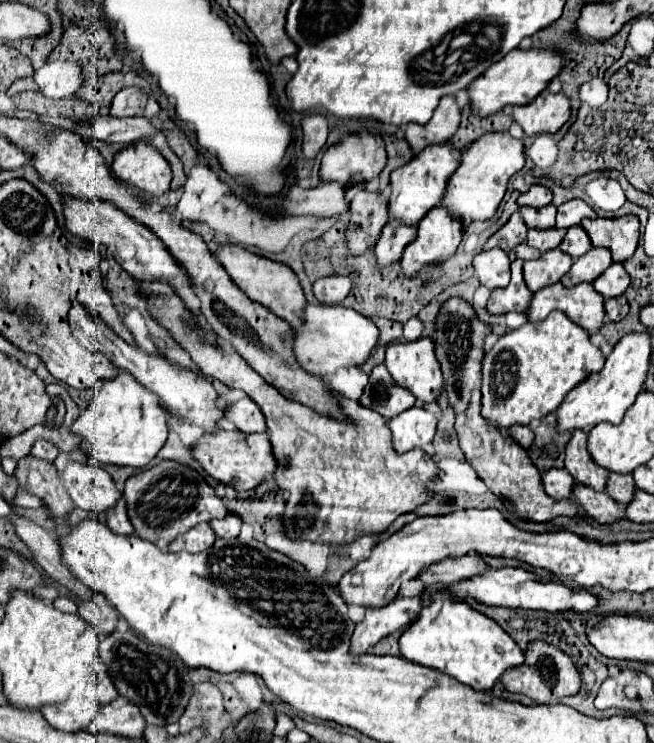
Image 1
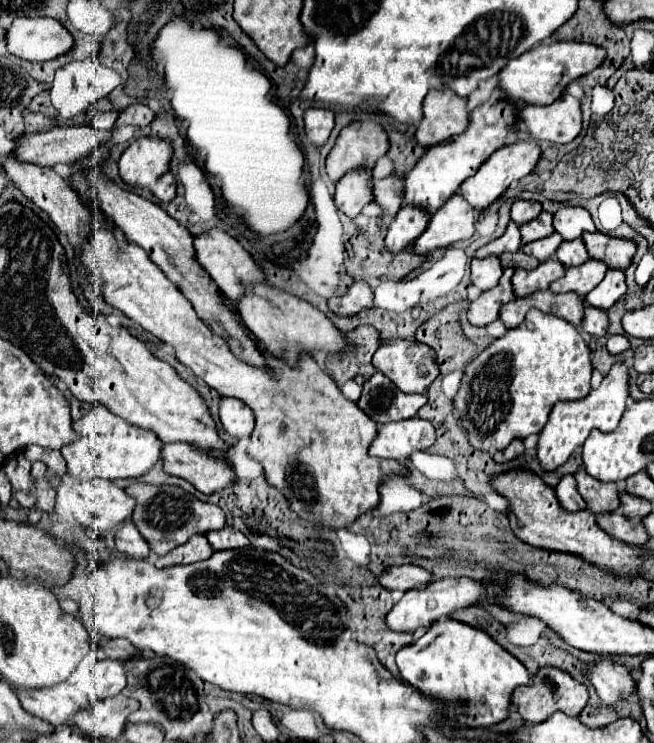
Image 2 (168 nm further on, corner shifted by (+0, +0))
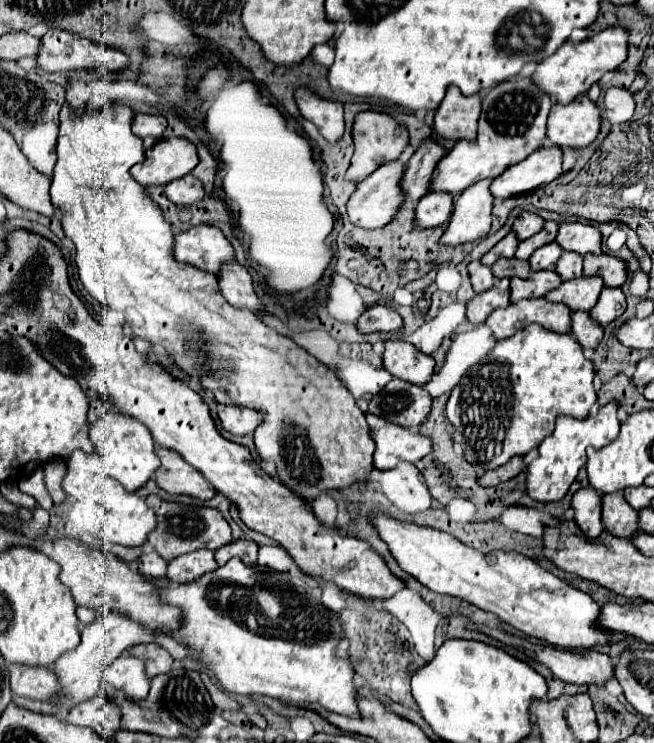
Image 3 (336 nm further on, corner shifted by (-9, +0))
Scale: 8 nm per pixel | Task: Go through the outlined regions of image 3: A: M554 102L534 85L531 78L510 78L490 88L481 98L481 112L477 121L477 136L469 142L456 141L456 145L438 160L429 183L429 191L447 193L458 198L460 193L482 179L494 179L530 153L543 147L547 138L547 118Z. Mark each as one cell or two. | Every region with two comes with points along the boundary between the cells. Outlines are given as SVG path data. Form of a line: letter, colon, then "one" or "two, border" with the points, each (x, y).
A: one

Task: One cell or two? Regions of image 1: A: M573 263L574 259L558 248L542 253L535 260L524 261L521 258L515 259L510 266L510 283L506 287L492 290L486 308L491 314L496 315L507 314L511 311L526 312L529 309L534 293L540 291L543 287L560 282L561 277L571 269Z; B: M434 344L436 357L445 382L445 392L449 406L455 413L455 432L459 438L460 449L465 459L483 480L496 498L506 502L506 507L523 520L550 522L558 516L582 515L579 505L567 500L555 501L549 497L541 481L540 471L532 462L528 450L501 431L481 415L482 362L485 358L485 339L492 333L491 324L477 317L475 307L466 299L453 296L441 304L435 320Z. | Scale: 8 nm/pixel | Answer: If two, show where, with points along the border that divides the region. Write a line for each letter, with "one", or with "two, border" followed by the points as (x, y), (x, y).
A: two, border (524, 261), (522, 264), (522, 276), (526, 286), (533, 294)
B: one

